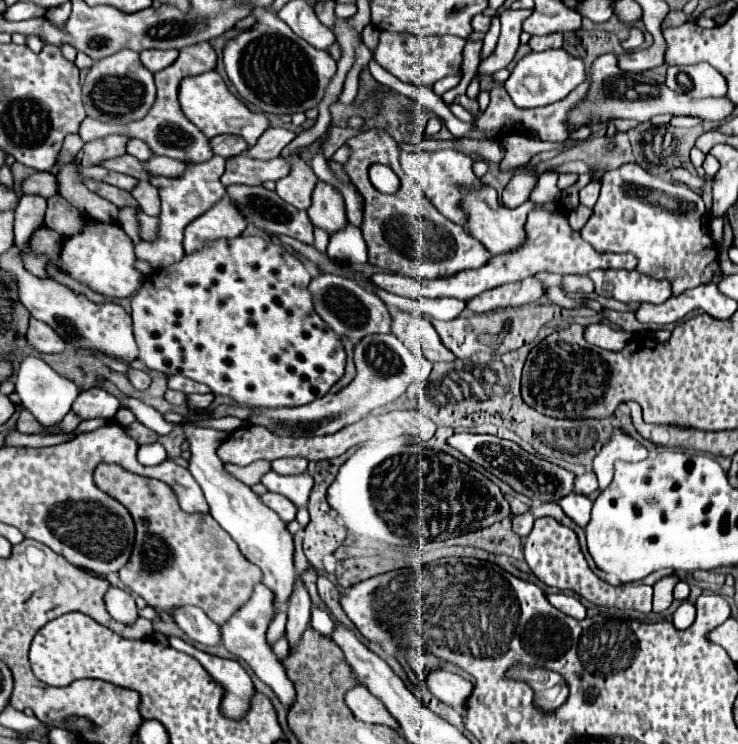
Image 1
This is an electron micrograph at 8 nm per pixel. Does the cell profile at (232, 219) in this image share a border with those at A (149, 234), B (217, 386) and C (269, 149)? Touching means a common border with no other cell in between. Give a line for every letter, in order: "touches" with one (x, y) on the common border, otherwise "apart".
A: apart
B: touches (213, 241)
C: apart

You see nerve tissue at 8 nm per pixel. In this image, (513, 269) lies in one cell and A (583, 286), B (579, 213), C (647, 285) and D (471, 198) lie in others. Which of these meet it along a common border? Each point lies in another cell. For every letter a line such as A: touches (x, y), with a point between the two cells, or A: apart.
A: touches (574, 274)
B: touches (569, 222)
C: touches (611, 268)
D: touches (524, 231)

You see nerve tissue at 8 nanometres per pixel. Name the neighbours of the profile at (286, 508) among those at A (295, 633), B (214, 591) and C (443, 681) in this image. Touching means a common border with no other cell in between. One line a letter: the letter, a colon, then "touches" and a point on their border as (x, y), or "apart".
A: apart
B: apart
C: apart

